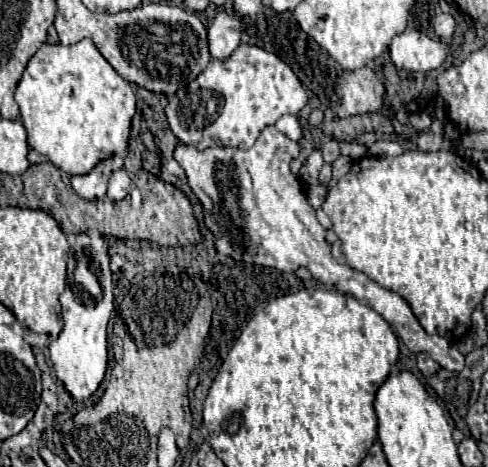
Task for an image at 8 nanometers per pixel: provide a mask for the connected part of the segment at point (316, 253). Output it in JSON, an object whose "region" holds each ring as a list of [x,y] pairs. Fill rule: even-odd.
{"region":[[[267,126],[251,150],[207,148],[199,152],[185,144],[175,148],[175,160],[187,172],[189,186],[203,206],[203,220],[215,234],[219,254],[231,256],[237,262],[277,268],[281,272],[295,272],[299,266],[307,266],[323,284],[353,294],[357,300],[367,300],[367,304],[397,330],[399,338],[411,352],[427,352],[441,368],[461,372],[465,368],[465,356],[445,338],[427,336],[409,304],[399,294],[381,288],[363,272],[331,258],[331,246],[325,242],[325,228],[317,222],[303,184],[299,184],[299,178],[289,168],[291,160],[297,156],[299,144],[289,140],[275,126]],[[233,230],[241,234],[227,234]]]}

